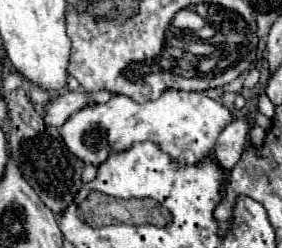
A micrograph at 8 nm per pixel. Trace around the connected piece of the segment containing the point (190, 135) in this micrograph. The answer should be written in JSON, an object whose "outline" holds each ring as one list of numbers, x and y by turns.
{"outline":[[169,89,159,99,141,105,125,95,113,95,103,105,83,107,73,113,59,127,59,133,67,149,75,157,83,159,83,163,87,165,99,167,107,161,109,155,123,153,131,149,133,143,153,141,163,153,171,157,171,161,179,163,181,167,189,167,197,165,199,161,205,161,211,155,221,129,225,129,229,121,233,121,233,115,219,101,199,91]]}

